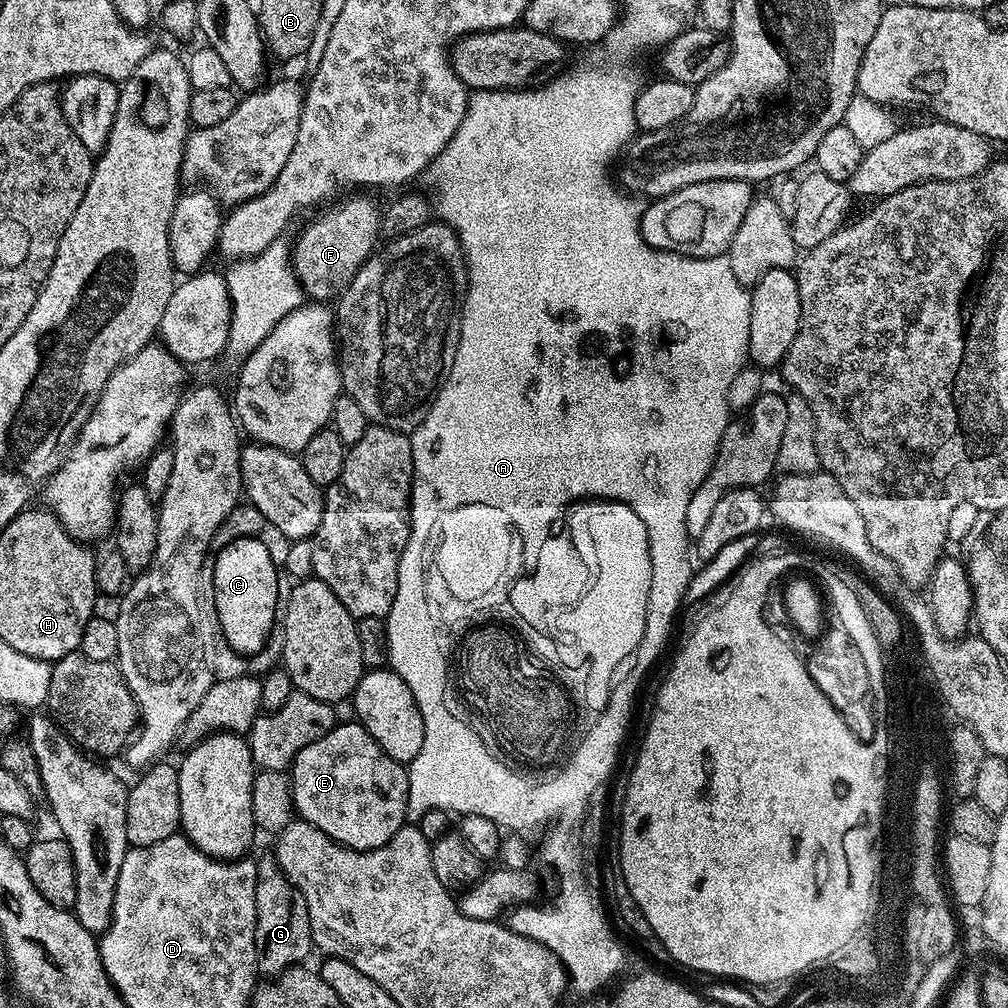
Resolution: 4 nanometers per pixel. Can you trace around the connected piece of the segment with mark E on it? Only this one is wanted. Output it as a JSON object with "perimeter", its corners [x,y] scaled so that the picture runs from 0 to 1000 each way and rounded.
{"perimeter":[[[356,716],[334,717],[332,722],[319,728],[315,736],[300,740],[290,754],[288,773],[293,809],[347,843],[375,843],[383,839],[383,835],[387,835],[397,821],[402,820],[401,810],[406,809],[404,761],[387,752],[387,748],[383,748],[383,744],[379,744],[379,740],[367,732]]]}

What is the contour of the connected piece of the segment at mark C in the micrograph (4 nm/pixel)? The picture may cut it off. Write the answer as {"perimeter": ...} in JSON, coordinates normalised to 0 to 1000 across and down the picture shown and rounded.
{"perimeter":[[[236,533],[213,549],[211,558],[211,591],[216,617],[224,637],[243,653],[261,648],[272,619],[272,603],[276,596],[278,567],[260,538],[252,533]]]}

